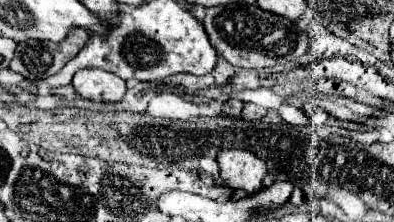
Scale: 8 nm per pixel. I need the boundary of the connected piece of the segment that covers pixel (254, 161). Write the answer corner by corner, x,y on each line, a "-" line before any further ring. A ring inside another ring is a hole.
225,149
217,155
219,175
227,187
243,189
249,195
257,193
263,187
263,177
267,175
265,161
257,159
251,151
245,149

